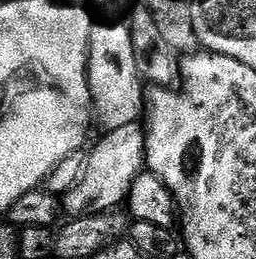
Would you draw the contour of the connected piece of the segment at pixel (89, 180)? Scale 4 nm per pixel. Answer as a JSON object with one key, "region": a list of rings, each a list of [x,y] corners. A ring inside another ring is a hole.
{"region":[[[138,122],[105,131],[102,136],[94,145],[93,152],[88,152],[84,177],[63,197],[66,216],[99,215],[120,208],[128,198],[132,183],[144,170],[145,135],[144,128]]]}

